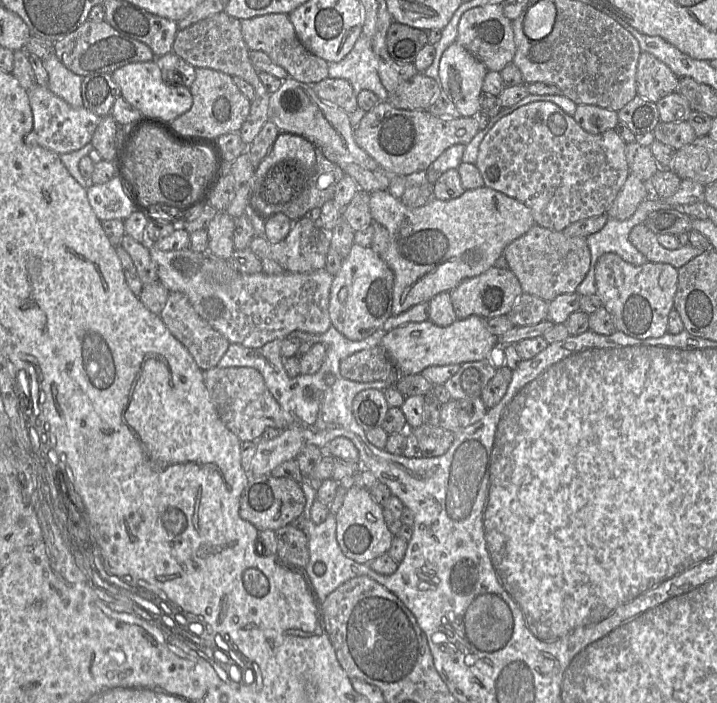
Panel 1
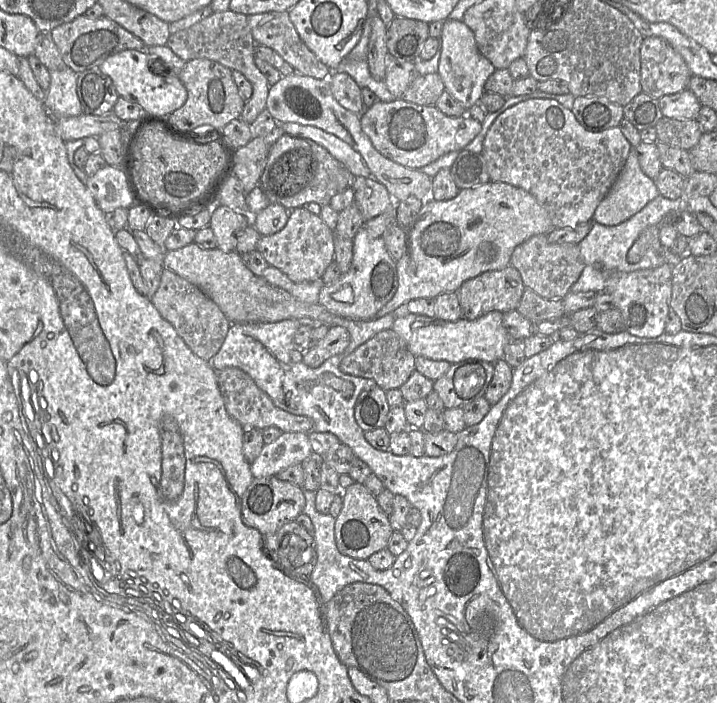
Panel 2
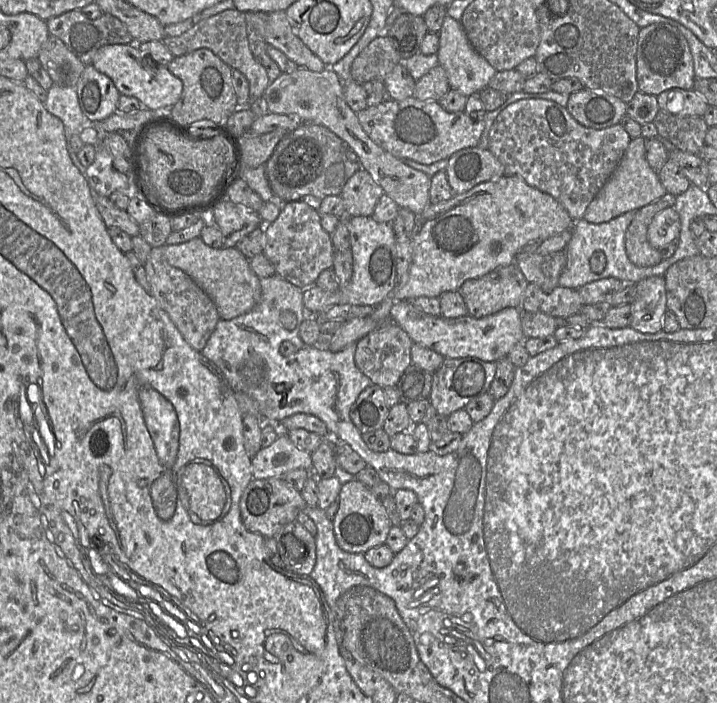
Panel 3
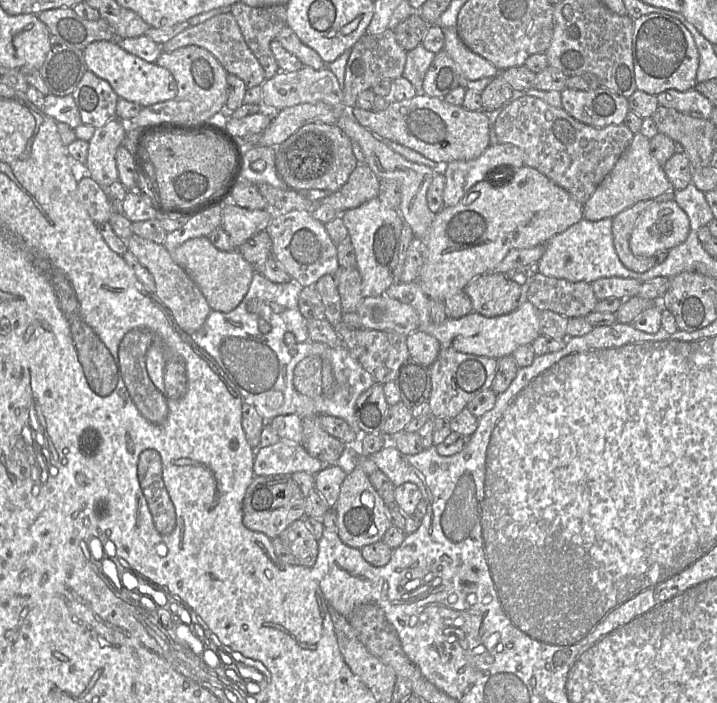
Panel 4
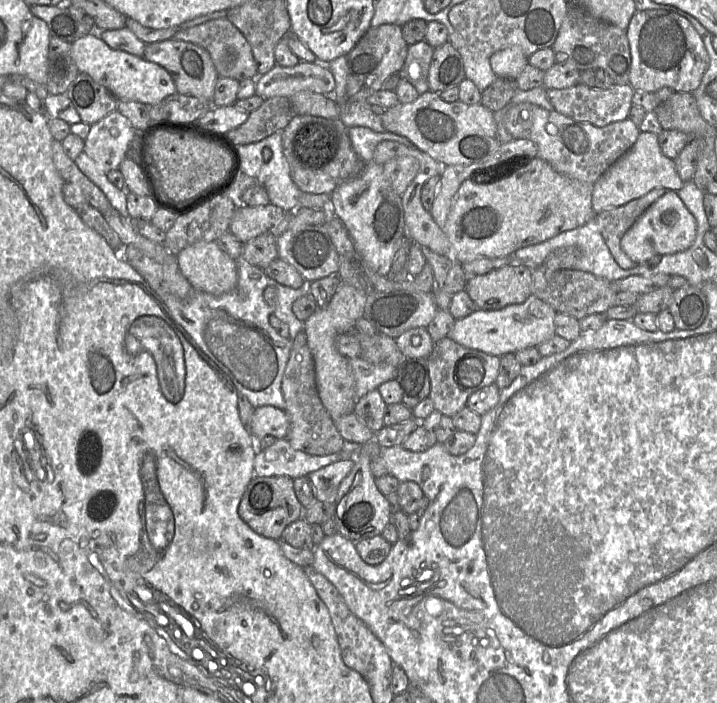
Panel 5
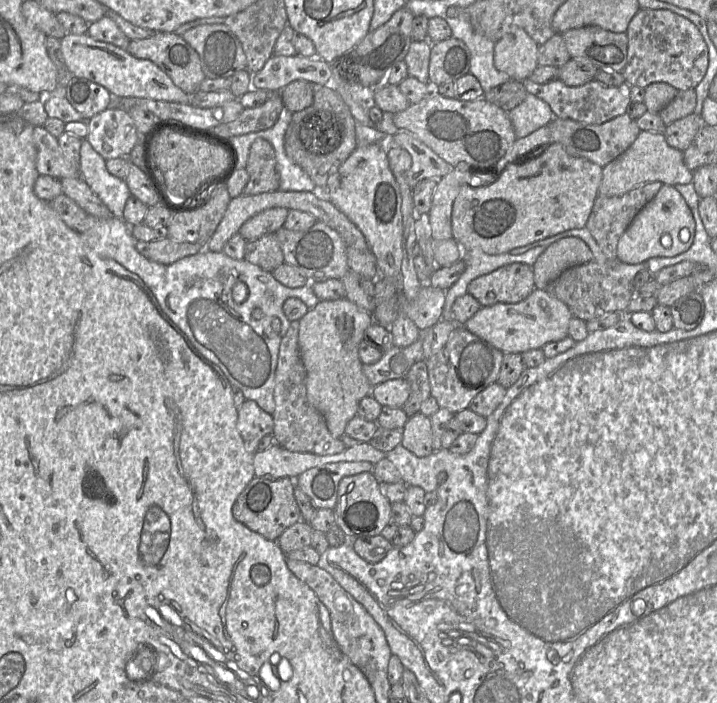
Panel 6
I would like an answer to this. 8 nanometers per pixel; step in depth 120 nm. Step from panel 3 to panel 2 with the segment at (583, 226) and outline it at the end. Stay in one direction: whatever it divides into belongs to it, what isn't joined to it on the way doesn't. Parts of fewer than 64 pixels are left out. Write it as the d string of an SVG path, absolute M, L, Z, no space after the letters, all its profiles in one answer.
M659 194L656 198L646 204L639 212L626 221L614 225L605 226L597 222L592 223L592 227L587 236L578 244L584 258L585 267L579 279L572 285L571 292L605 290L606 281L613 273L629 273L637 270L644 270L659 267L666 263L662 254L657 254L653 249L648 249L643 258L637 263L630 263L627 254L640 233L650 226L662 225L662 219L668 213L676 210L685 210L684 201L681 199L669 199Z

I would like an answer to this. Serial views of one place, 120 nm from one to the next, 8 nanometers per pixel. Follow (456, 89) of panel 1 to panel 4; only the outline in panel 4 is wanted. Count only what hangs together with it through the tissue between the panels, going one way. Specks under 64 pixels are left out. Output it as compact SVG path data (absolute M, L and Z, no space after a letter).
M445 28L444 37L443 49L459 67L463 82L494 78L500 72L486 59L469 50L460 39L456 28Z

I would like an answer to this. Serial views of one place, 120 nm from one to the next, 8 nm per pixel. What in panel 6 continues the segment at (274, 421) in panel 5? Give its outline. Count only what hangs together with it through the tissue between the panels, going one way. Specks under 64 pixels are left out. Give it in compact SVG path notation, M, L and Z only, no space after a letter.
M245 400L237 409L237 430L246 450L255 454L259 441L267 434L272 434L274 422L271 414L262 410L255 401Z

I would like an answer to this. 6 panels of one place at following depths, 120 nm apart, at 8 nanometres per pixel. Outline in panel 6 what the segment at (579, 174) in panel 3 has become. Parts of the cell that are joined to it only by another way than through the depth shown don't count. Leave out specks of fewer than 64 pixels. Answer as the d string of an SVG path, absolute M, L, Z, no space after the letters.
M626 113L600 125L584 124L554 117L547 127L550 132L550 143L559 143L568 154L585 158L601 167L606 166L624 153L641 131L636 120L630 118Z

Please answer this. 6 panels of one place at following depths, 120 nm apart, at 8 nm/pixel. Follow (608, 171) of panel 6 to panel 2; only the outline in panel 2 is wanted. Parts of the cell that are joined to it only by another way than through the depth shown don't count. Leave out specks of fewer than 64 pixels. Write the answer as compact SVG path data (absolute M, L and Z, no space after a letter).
M632 147L618 178L597 206L592 221L605 226L618 225L657 196L659 191L654 180L642 171L637 151Z

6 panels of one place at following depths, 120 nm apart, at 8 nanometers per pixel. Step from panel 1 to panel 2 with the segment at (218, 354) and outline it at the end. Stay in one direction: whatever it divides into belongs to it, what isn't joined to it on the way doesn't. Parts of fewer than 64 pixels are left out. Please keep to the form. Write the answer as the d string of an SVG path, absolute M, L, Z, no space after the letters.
M163 268L159 287L151 297L151 302L196 356L210 361L217 354L231 323L219 307L199 288L172 270Z

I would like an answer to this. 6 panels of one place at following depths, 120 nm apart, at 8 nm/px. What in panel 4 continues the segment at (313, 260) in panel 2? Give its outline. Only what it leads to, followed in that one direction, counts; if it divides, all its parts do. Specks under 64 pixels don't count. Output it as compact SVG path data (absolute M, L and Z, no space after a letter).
M309 211L273 213L265 231L271 238L271 255L283 266L291 279L302 287L314 286L321 276L336 275L340 268L336 244L330 239L324 224L314 219Z

